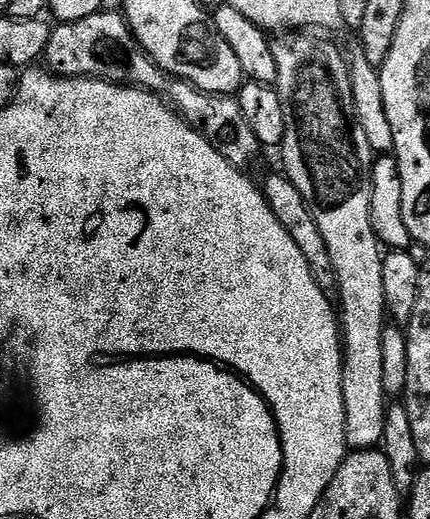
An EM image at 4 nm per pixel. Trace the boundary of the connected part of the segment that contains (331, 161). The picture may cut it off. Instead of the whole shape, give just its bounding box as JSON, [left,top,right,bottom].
[272,32,390,452]

